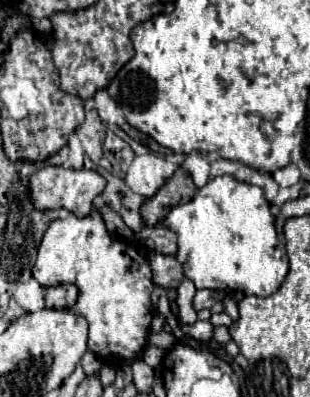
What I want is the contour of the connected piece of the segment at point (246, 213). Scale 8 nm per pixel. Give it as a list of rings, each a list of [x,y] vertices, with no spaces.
[[[221,175],[221,177],[209,179],[209,183],[201,187],[189,203],[177,205],[175,209],[171,209],[163,225],[177,233],[179,249],[175,253],[175,259],[183,265],[185,277],[191,279],[197,289],[243,291],[245,295],[269,297],[283,283],[289,269],[287,253],[285,253],[285,247],[279,245],[273,221],[275,219],[269,211],[269,201],[265,199],[259,187],[241,183],[231,175]]]

